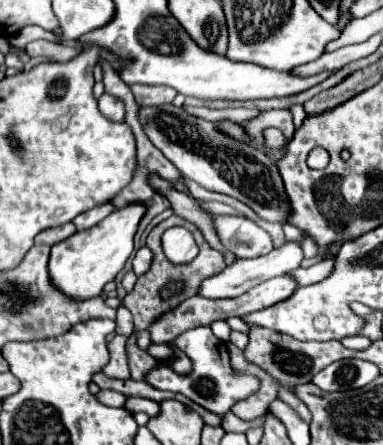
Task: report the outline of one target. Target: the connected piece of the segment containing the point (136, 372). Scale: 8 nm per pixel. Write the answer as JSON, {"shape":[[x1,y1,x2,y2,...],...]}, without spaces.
{"shape":[[131,335,127,339,127,357,129,357,129,369,131,369,131,379,139,381,143,379,143,375,157,363,157,361,147,361,147,351,141,351,135,345,135,337]]}

